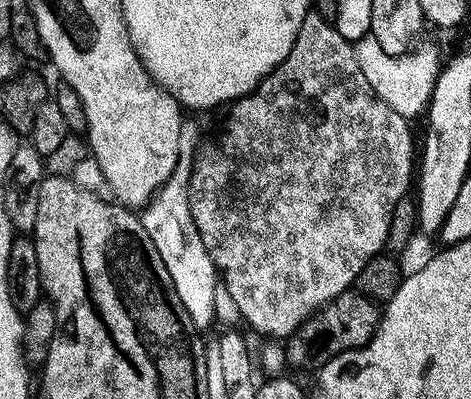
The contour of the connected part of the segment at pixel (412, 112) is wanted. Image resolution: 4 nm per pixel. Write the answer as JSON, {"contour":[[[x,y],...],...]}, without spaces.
{"contour":[[[365,37],[356,43],[356,61],[364,78],[371,83],[377,96],[390,106],[391,110],[408,120],[415,120],[419,114],[424,115],[428,109],[435,82],[443,66],[439,62],[439,50],[431,42],[418,43],[404,56],[393,56],[381,51],[372,37]]]}

